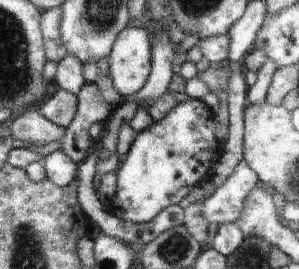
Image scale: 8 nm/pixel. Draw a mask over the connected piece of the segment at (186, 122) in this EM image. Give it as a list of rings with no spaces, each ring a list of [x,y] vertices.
[[[189,97],[172,108],[163,119],[153,121],[148,129],[135,135],[128,152],[122,156],[117,166],[116,192],[109,208],[116,217],[124,221],[137,224],[149,222],[166,207],[180,203],[196,183],[206,177],[212,177],[219,160],[220,145],[214,135],[212,113],[203,100]]]

